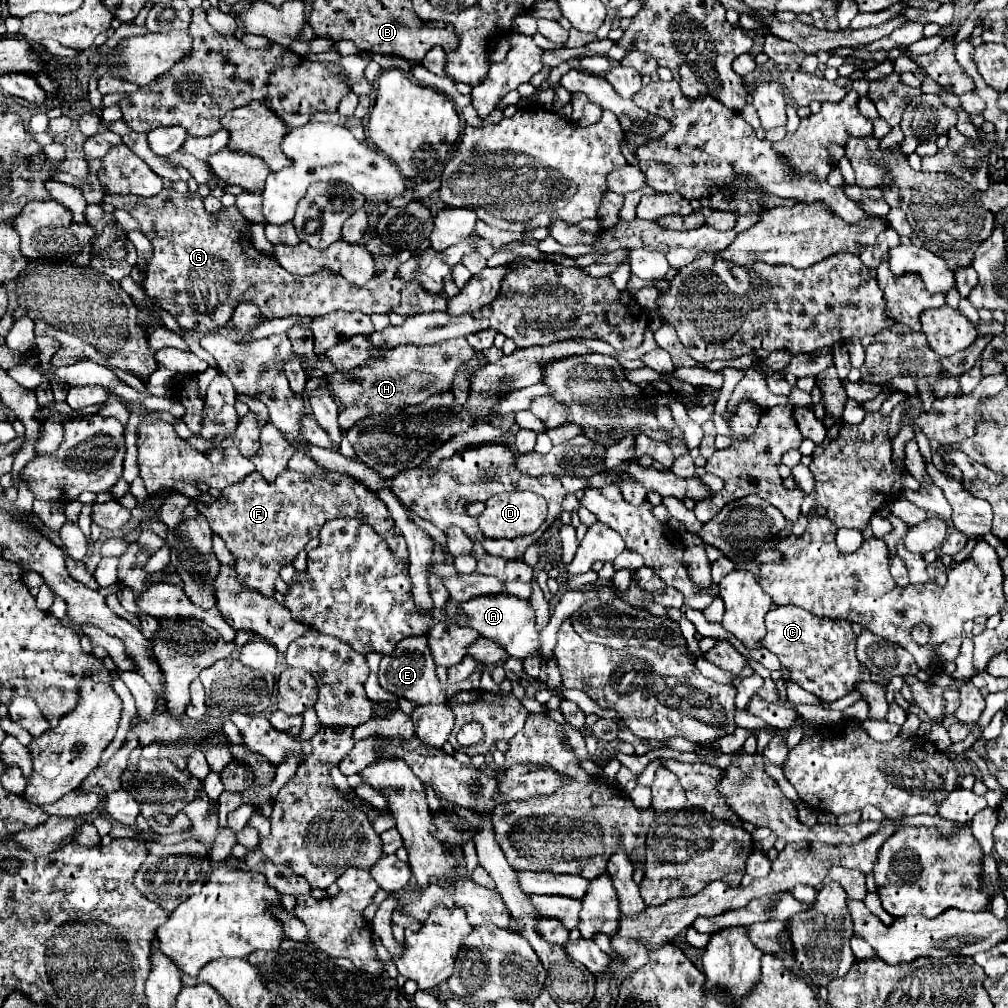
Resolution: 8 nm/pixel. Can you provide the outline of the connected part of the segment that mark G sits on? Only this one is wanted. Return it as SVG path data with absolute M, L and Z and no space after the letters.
M171 187L163 189L153 197L139 197L139 195L105 195L103 203L113 205L115 209L125 209L131 217L139 223L139 231L153 243L153 261L145 268L145 293L161 303L165 311L169 311L177 323L185 331L211 331L223 323L227 323L233 315L233 309L241 301L255 301L261 307L263 317L289 317L289 315L311 315L321 317L331 311L361 311L365 315L373 313L391 313L393 307L401 301L401 289L405 281L395 277L391 281L371 279L363 287L355 287L347 283L341 275L333 271L321 271L319 275L311 275L307 279L295 277L267 253L261 253L253 247L249 235L249 221L241 215L241 211L231 207L221 207L219 215L207 213L203 207L203 197L199 193L177 193Z

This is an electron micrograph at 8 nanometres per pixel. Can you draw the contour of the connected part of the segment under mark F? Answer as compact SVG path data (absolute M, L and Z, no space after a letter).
M285 469L273 483L267 483L257 471L241 483L235 483L221 491L221 497L211 503L199 503L197 509L205 515L211 531L219 535L227 549L235 555L235 571L239 583L255 589L263 597L273 597L275 577L279 569L295 559L297 551L303 551L311 537L319 535L319 529L337 517L359 519L371 525L391 547L391 551L409 561L405 539L393 533L393 523L387 507L365 485L349 475L339 475L321 469L319 475L307 477L303 473Z

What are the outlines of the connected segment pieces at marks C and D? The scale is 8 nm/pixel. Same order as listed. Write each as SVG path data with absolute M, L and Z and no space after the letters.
M785 605L775 607L765 617L767 635L763 637L763 647L775 653L783 667L789 669L791 679L811 691L819 699L833 703L855 689L855 683L869 679L869 671L859 663L855 653L857 635L851 631L851 623L819 619L805 609Z
M499 493L487 501L483 515L479 515L479 529L493 539L511 539L509 535L538 529L546 515L547 501L537 493Z

